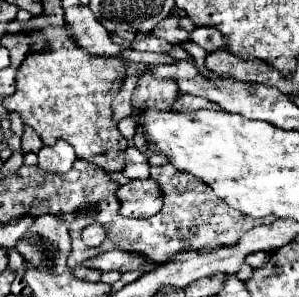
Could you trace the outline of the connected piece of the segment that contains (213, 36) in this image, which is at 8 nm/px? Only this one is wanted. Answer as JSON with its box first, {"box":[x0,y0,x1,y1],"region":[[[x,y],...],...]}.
{"box":[189,28,225,53],"region":[[[195,28],[189,34],[189,39],[205,49],[207,53],[225,48],[225,38],[221,32],[213,28]]]}

